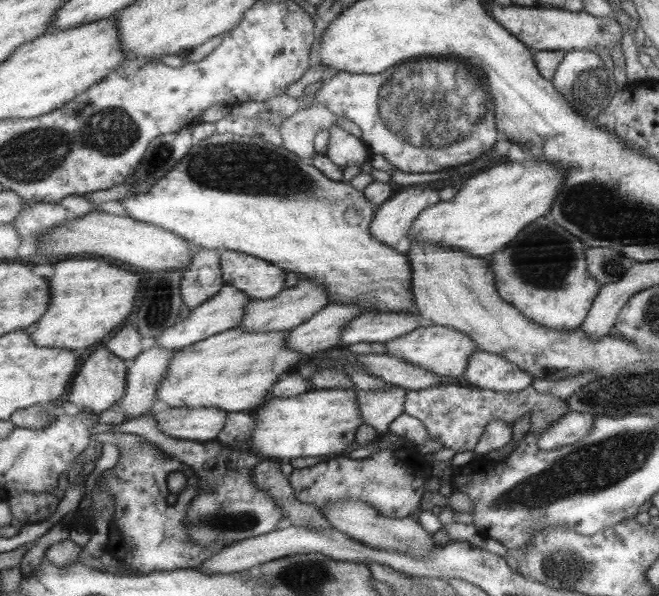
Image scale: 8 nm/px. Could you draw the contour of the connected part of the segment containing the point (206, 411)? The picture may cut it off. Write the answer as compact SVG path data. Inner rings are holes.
M165 403L160 405L157 420L162 432L173 438L208 442L219 439L229 414L217 407L173 408Z

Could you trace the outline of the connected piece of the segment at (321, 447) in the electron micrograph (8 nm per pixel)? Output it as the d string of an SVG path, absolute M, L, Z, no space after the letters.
M348 388L314 389L310 392L292 398L276 398L271 396L269 402L260 410L254 412L258 416L258 422L250 440L250 448L258 456L266 456L268 459L280 459L288 461L299 456L330 456L330 454L344 453L350 444L356 441L358 428L365 424L362 417L361 403L358 401L359 390Z

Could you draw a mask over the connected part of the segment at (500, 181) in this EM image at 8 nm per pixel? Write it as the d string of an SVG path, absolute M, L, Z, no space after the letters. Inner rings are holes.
M538 160L522 163L502 162L466 182L453 200L442 200L422 212L409 238L413 242L454 246L480 258L489 257L506 248L522 229L538 217L548 216L553 201L564 182L564 170Z

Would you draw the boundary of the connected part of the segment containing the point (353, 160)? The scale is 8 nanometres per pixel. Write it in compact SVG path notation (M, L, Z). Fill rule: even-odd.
M337 123L331 128L333 137L330 142L330 150L326 155L340 166L361 167L362 164L369 162L372 156L372 150L364 139L358 138L344 130Z

